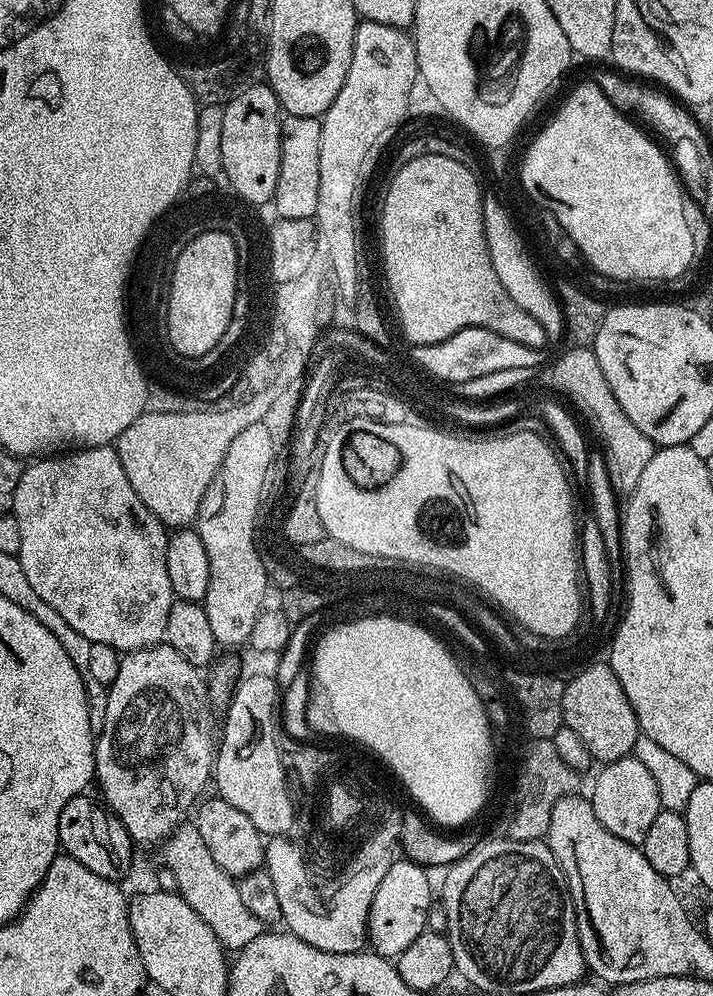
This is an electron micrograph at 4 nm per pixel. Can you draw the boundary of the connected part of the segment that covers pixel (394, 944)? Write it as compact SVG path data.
M407 858L393 859L386 870L386 878L374 894L374 902L368 915L368 939L371 951L379 956L395 958L425 932L428 926L428 911L434 906L432 884L423 867Z

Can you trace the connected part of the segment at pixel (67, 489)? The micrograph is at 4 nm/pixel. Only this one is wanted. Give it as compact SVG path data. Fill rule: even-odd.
M113 445L85 448L69 454L45 457L31 464L33 465L30 467L27 465L22 471L13 496L11 513L18 519L19 530L22 533L20 565L30 586L34 586L34 591L38 593L38 598L42 598L42 602L58 610L58 614L66 618L66 623L74 626L74 630L78 630L78 634L82 634L82 638L86 638L92 644L110 646L115 652L127 654L136 652L140 648L152 648L155 644L161 643L164 640L166 618L170 618L170 606L174 599L170 586L170 574L166 574L166 546L169 533L167 527L147 508L132 488L117 449Z

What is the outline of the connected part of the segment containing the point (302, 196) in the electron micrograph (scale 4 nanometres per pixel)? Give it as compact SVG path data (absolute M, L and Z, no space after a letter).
M284 114L280 117L282 154L278 166L278 186L272 195L282 219L312 220L318 210L318 161L322 146L321 117Z

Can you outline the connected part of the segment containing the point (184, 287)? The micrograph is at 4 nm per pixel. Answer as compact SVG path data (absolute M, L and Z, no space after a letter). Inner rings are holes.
M202 232L178 254L168 289L169 340L178 354L200 356L213 350L235 310L239 255L228 233Z

